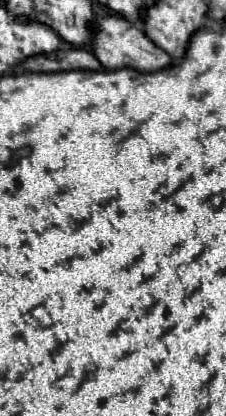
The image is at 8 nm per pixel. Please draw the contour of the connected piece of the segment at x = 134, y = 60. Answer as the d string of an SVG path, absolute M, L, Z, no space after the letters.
M109 16L109 18L95 18L95 38L93 38L93 54L99 58L99 62L107 70L119 70L119 68L133 68L137 72L157 72L163 68L169 68L173 64L173 58L165 54L153 40L143 32L139 24L133 24L121 16Z

